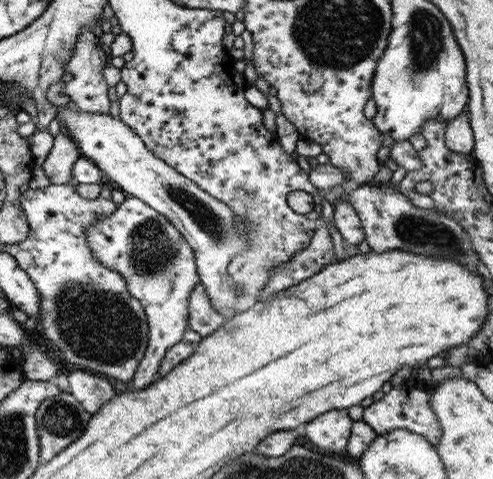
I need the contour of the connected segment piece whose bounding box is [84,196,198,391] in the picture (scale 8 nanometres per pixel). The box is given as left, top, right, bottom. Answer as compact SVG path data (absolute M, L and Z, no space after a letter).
M125 196L123 202L113 209L113 213L99 219L96 224L84 228L84 242L90 254L93 254L105 269L123 276L127 293L135 298L144 310L148 328L146 349L128 383L130 390L141 390L157 380L157 370L166 350L177 341L181 341L183 332L188 328L187 302L198 284L193 252L181 234L164 216L147 206L142 200L129 196Z

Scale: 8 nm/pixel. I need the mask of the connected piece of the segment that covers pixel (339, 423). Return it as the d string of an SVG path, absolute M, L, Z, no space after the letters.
M347 409L329 410L303 424L301 434L322 452L344 455L351 425Z

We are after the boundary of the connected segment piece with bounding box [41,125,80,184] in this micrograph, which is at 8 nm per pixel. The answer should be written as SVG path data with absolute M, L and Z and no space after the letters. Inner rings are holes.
M62 125L59 132L52 137L51 148L43 160L41 168L50 184L68 183L72 177L73 163L80 157L79 150Z

